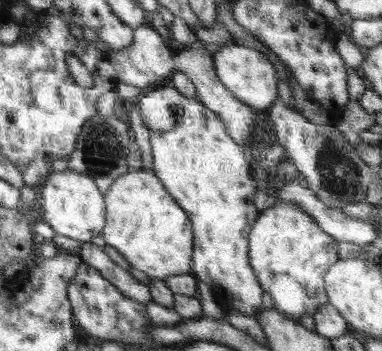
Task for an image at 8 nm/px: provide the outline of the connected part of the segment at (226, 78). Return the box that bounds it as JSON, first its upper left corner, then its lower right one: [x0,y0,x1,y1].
[213,43,278,111]

